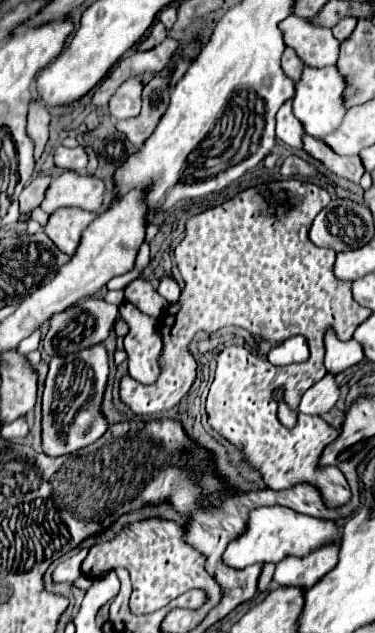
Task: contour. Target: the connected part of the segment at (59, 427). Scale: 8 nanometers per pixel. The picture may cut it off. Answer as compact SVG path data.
M103 345L83 349L67 359L53 359L49 363L41 409L41 445L45 455L69 455L91 445L107 431L107 419L101 411L107 375L109 359Z

